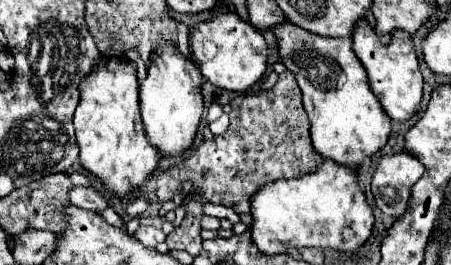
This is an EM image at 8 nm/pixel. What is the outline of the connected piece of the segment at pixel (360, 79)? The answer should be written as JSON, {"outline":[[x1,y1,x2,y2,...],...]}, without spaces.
{"outline":[[288,20,272,32,278,40,280,62,294,74,302,90,302,104,310,120,310,136,316,152,344,166,360,166,366,156,372,156,388,142,390,116,372,94,368,74,352,54,352,40,318,36]]}

